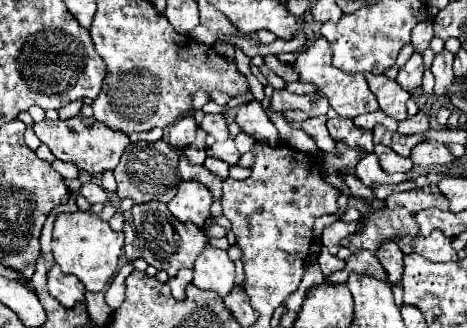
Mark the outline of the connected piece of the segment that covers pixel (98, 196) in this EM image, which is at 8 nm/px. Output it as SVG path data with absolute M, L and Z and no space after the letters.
M85 183L81 185L79 193L89 201L89 203L103 203L107 199L107 191L95 183Z

